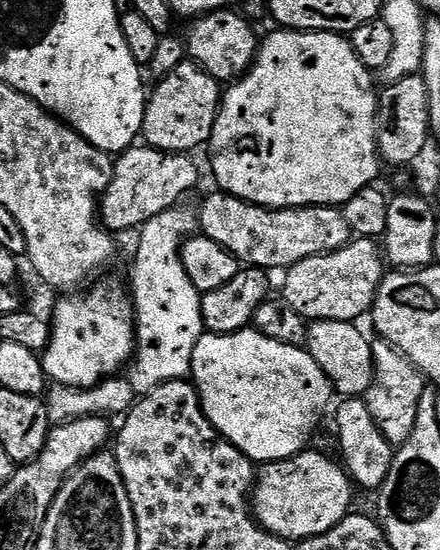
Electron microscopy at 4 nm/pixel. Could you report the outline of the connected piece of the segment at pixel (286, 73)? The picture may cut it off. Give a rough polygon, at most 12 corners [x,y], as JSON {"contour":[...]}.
{"contour":[[274,28],[223,93],[217,189],[270,210],[375,185],[375,75]]}

